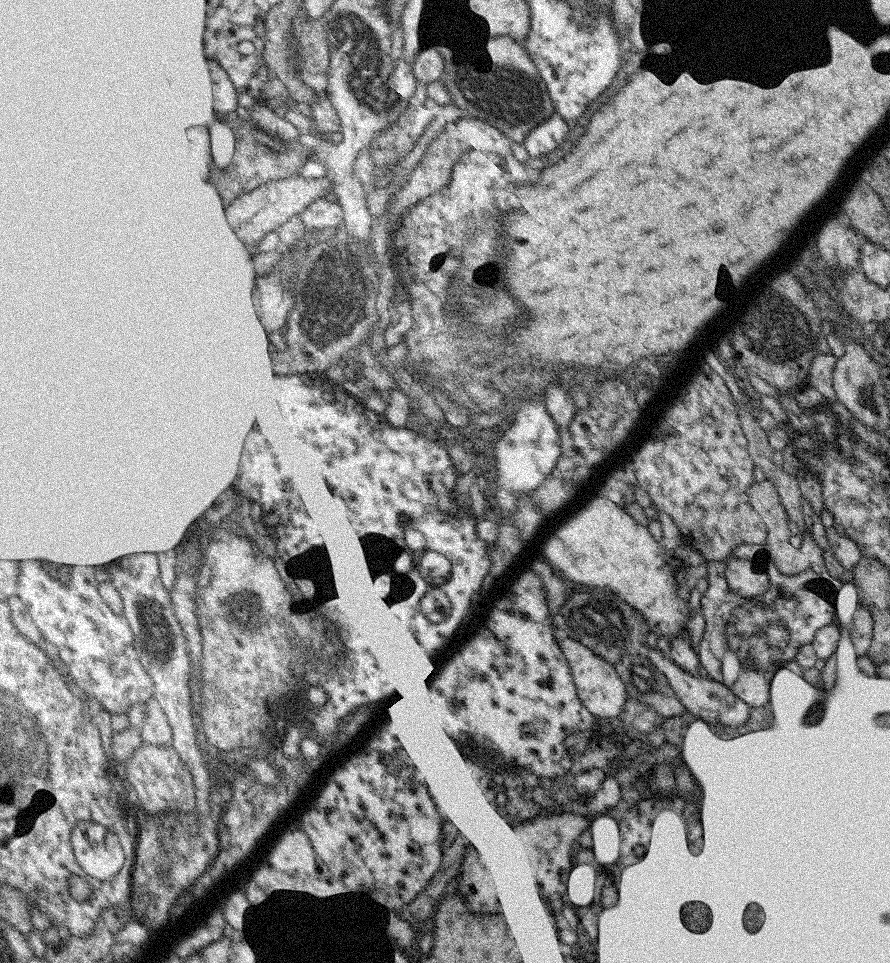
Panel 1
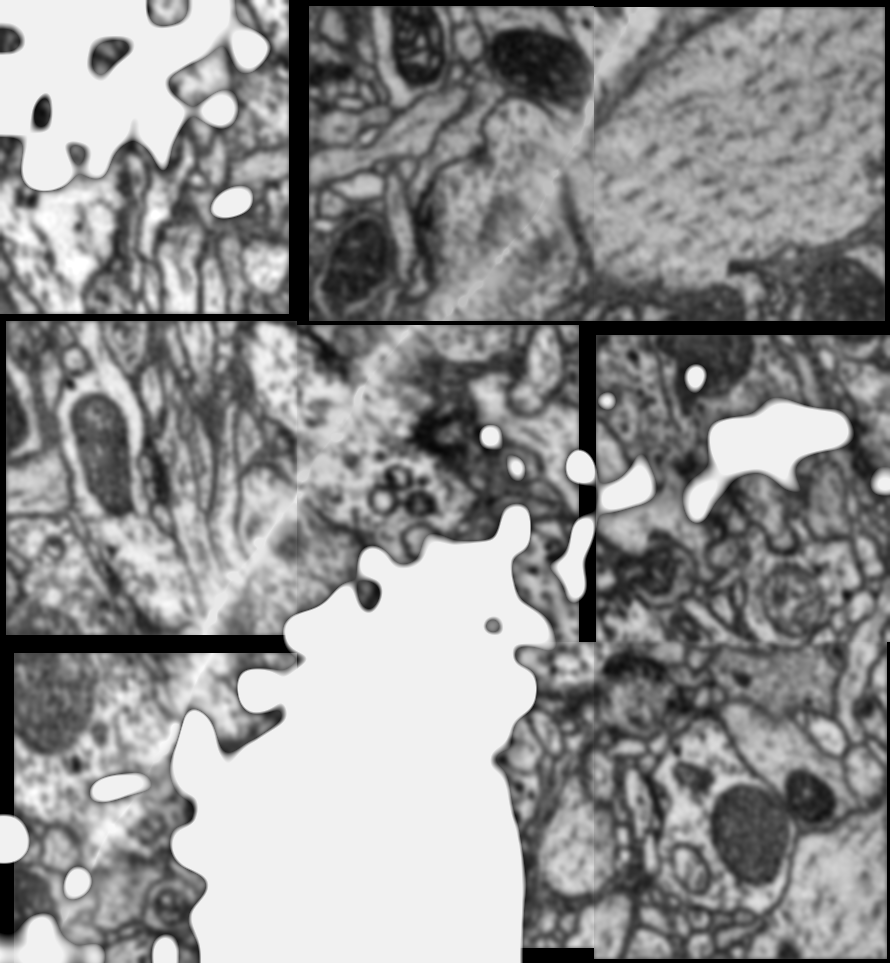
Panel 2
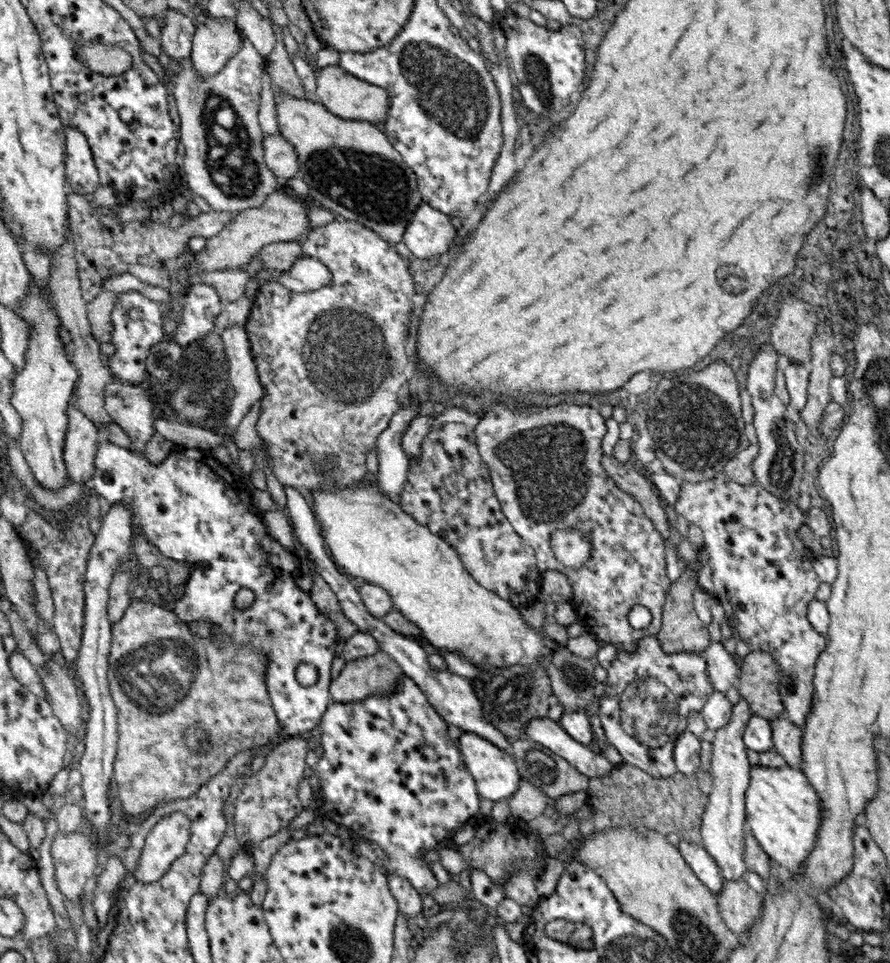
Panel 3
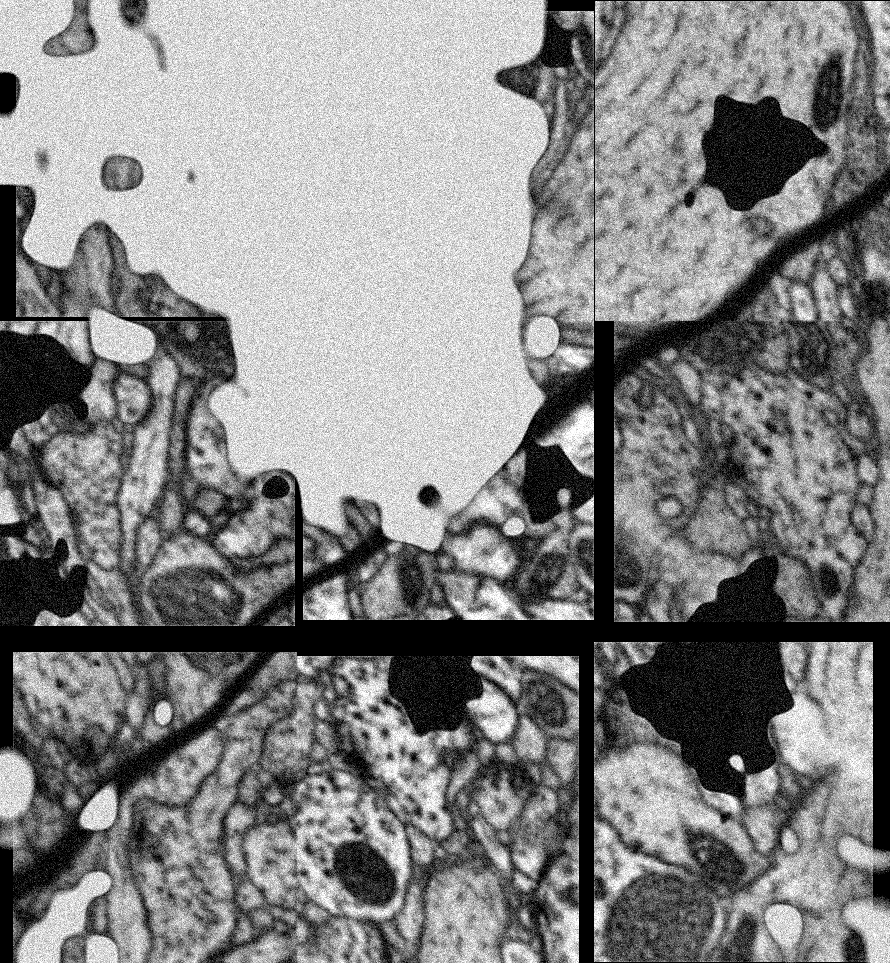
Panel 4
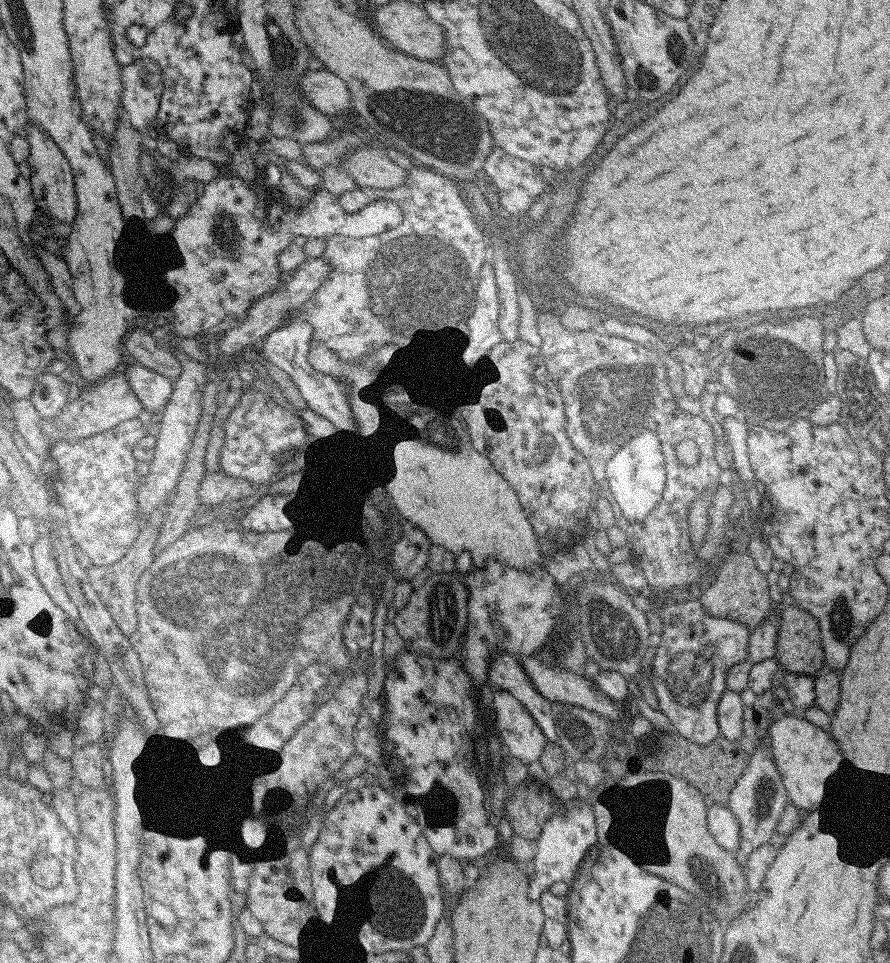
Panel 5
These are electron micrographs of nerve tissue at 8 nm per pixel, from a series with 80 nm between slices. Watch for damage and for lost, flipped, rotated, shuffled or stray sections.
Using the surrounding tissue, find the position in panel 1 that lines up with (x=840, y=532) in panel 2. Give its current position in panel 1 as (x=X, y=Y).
(x=804, y=570)

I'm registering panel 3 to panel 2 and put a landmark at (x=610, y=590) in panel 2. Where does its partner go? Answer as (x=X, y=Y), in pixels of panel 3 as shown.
(x=466, y=709)

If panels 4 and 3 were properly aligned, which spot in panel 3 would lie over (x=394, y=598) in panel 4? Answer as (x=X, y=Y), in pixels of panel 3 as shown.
(x=371, y=685)

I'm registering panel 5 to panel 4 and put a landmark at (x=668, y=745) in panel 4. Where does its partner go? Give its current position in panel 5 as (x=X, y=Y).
(x=688, y=781)

